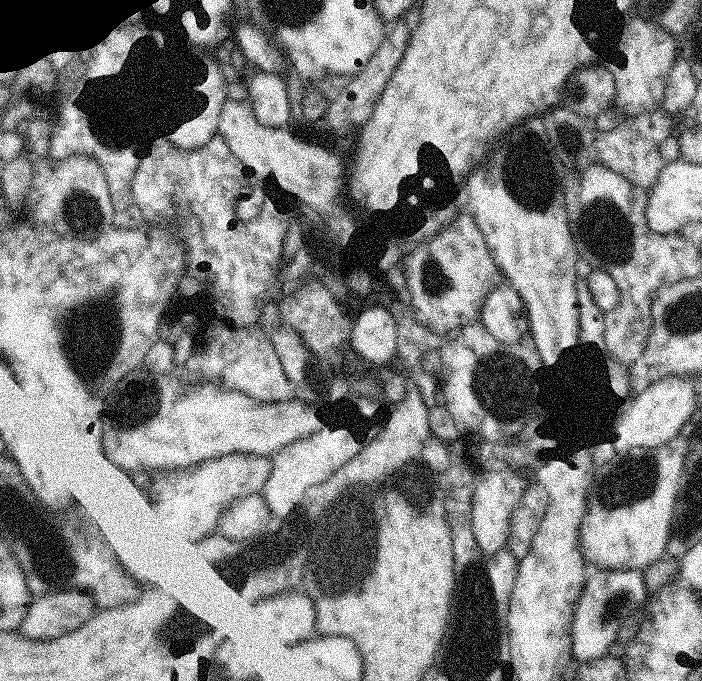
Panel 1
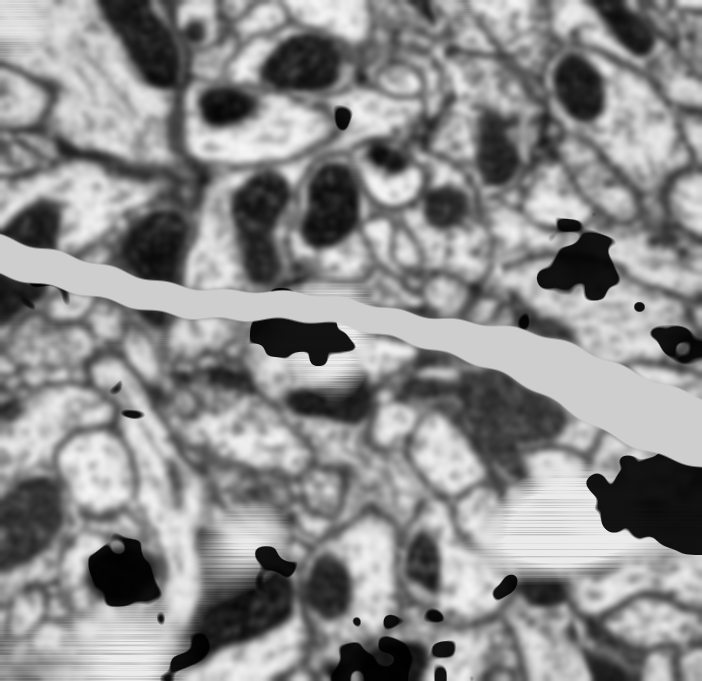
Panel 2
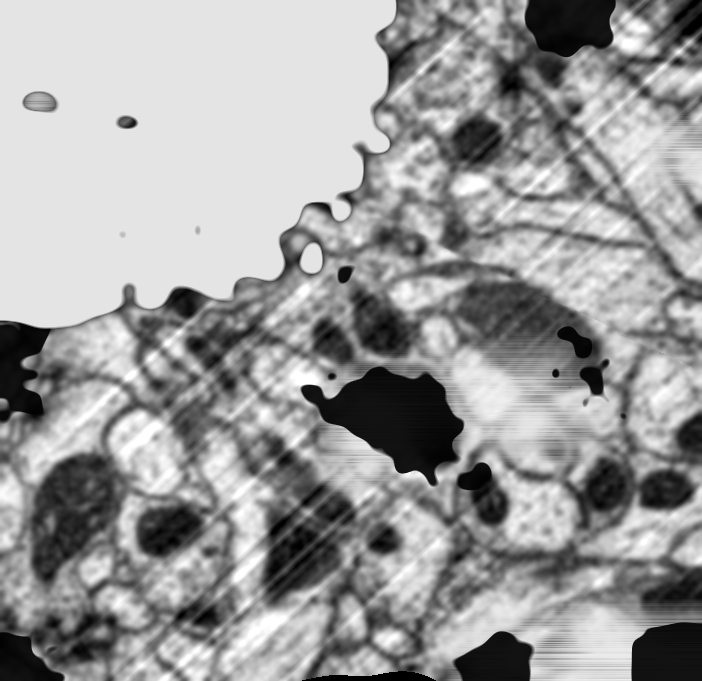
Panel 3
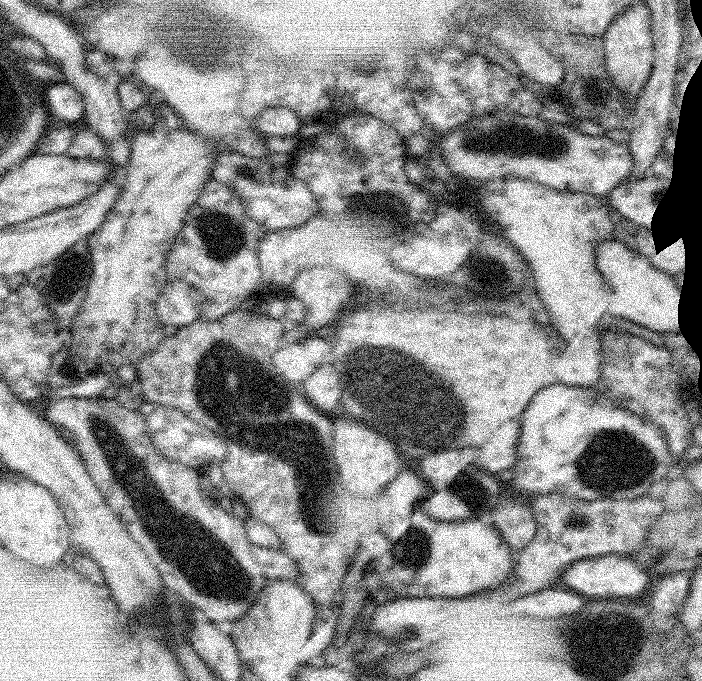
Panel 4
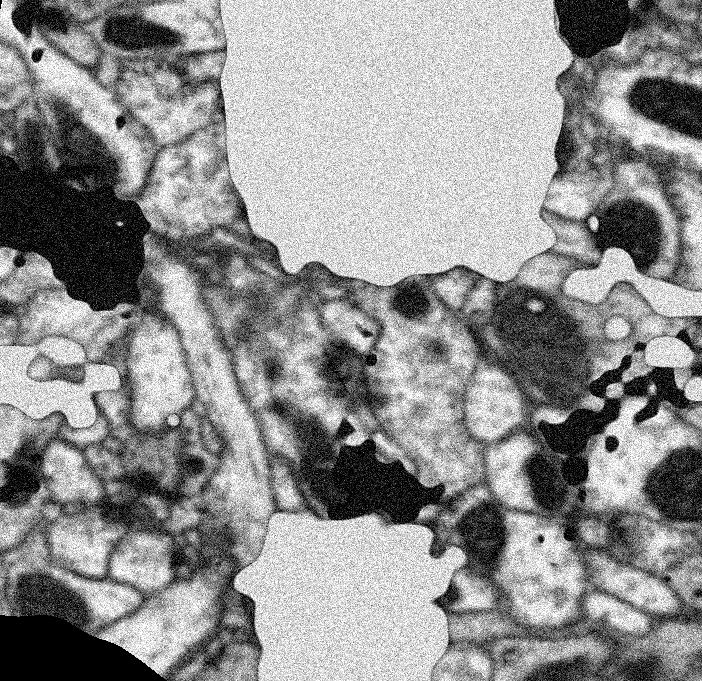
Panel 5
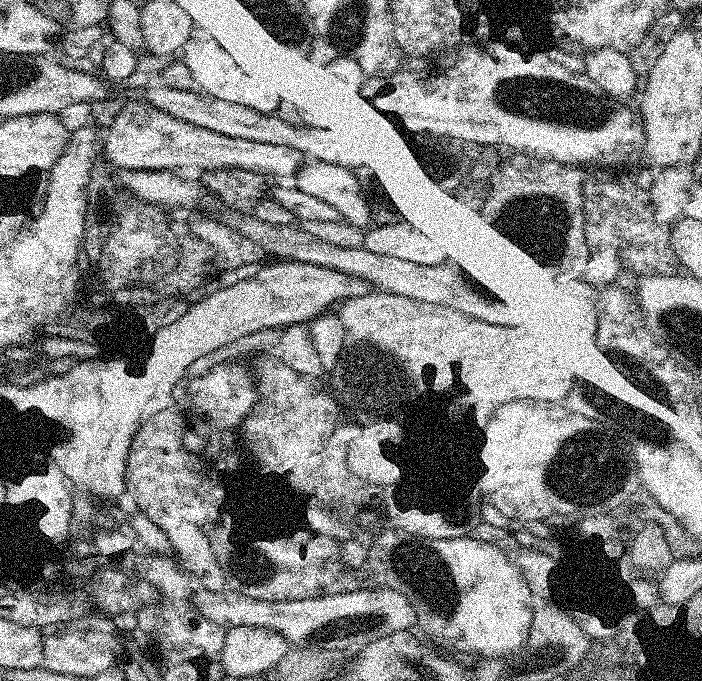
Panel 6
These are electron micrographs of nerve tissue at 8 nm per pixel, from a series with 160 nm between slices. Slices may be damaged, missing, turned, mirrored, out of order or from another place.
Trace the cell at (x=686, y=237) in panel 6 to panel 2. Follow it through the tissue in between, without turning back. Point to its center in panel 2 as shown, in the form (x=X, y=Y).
(x=699, y=203)

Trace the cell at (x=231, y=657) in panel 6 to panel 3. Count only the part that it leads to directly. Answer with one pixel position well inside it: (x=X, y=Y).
(x=401, y=557)

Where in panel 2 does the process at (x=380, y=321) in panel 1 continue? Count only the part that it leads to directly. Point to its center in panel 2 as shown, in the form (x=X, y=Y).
(x=378, y=357)

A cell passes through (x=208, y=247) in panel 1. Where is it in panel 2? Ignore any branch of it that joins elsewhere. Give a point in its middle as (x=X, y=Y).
(x=233, y=423)

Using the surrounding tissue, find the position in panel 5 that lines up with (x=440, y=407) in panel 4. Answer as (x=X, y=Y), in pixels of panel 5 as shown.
(x=582, y=365)

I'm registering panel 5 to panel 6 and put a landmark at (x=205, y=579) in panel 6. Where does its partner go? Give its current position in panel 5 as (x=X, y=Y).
(x=292, y=505)

